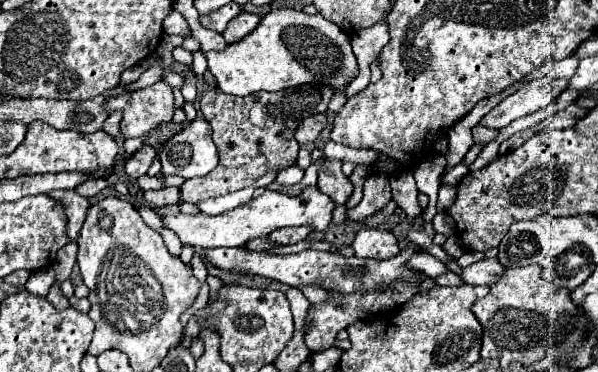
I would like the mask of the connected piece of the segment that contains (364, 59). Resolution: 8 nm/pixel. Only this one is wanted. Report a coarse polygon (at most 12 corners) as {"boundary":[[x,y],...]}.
{"boundary":[[385,18],[353,32],[359,75],[347,87],[347,99],[370,83],[370,64],[389,42]]}

